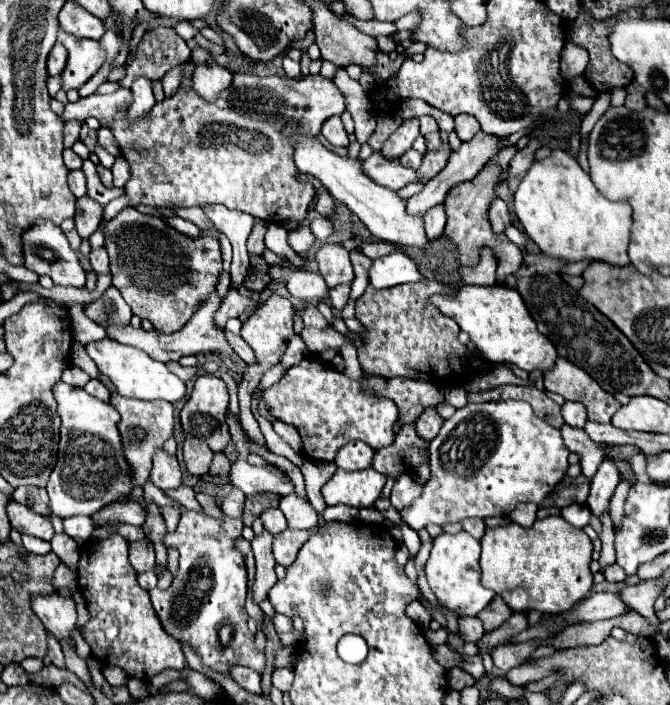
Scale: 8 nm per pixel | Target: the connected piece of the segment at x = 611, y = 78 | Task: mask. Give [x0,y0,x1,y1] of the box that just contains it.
[568,12,632,92]

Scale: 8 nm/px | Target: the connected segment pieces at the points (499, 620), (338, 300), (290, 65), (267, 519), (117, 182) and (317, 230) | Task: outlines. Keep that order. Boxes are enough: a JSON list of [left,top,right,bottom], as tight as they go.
[[478,596,512,632],[330,282,352,310],[283,55,301,79],[260,508,286,534],[114,156,130,186],[310,216,334,242]]

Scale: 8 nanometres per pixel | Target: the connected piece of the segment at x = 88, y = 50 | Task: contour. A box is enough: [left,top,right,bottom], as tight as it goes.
[58,30,104,90]

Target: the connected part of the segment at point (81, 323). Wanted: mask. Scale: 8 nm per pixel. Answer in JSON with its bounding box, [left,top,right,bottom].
[69,304,108,344]

